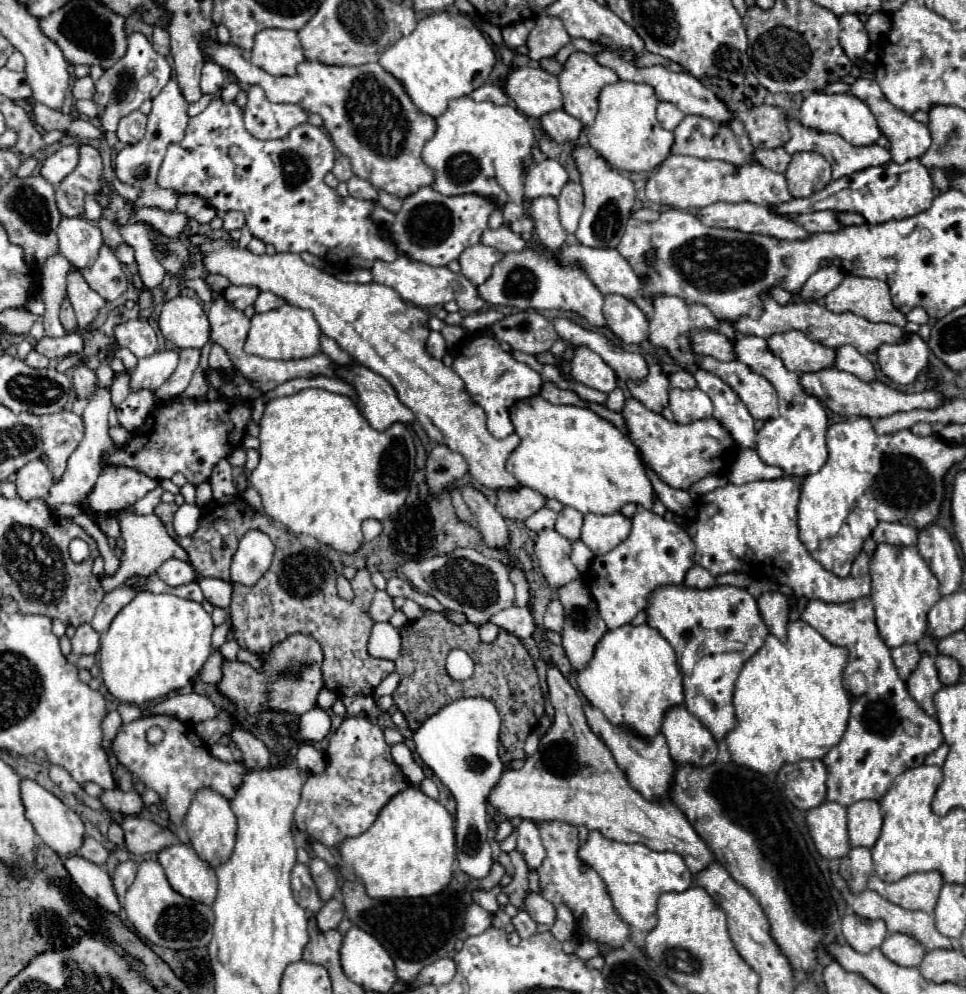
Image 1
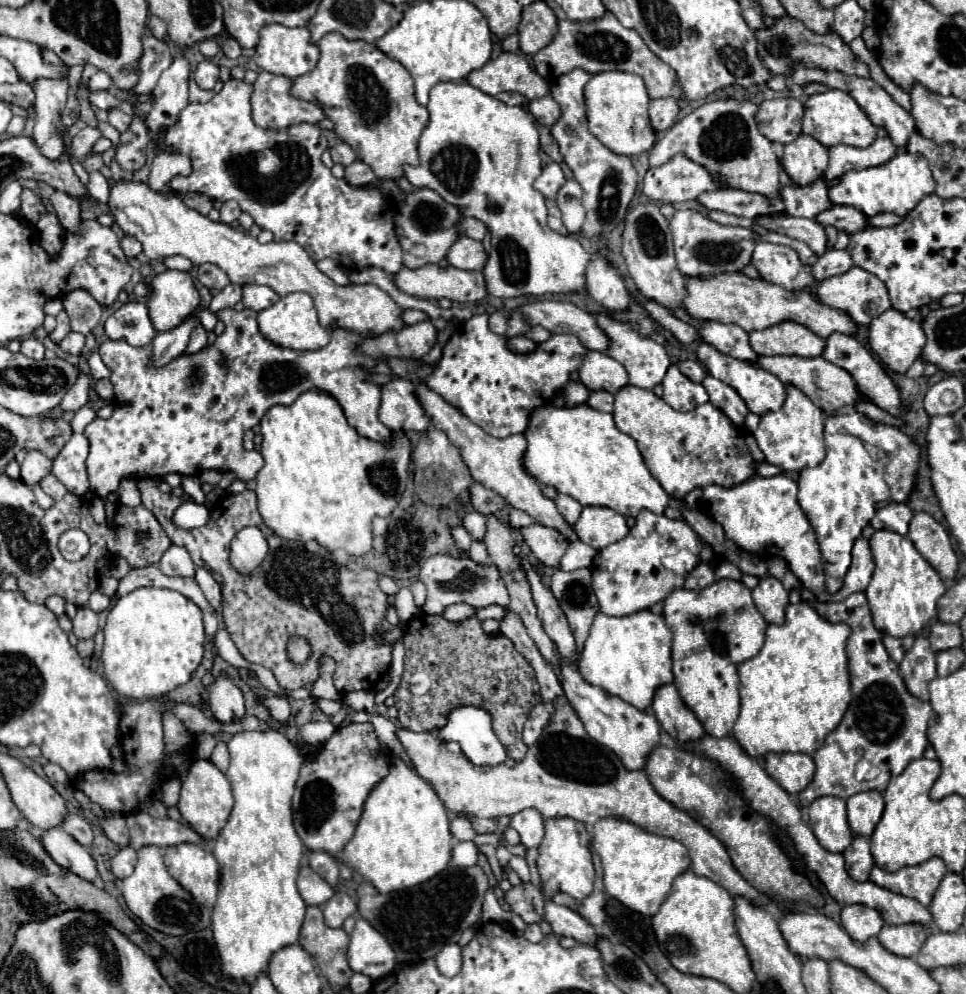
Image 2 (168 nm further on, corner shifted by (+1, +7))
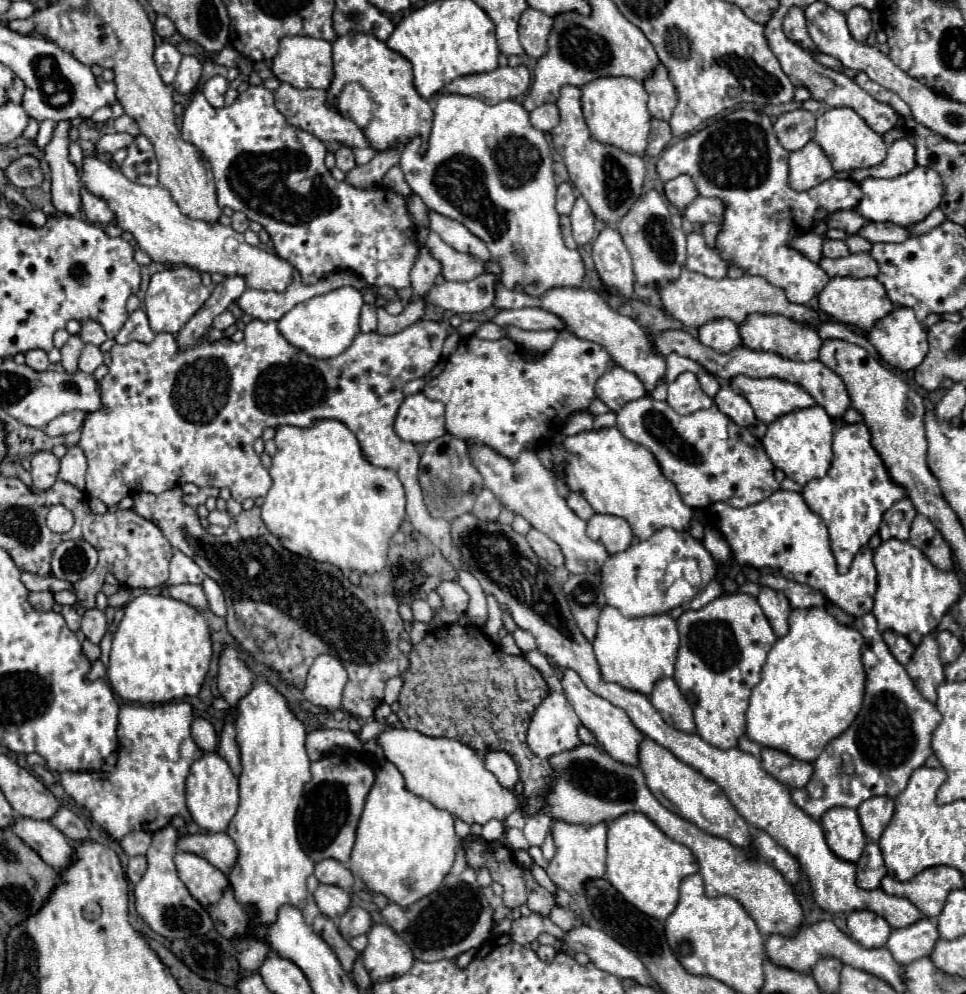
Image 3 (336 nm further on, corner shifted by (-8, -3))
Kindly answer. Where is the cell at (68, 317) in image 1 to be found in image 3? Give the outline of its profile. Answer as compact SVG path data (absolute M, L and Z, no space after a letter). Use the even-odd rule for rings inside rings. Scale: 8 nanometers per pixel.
M71 335L69 341L61 347L61 365L65 367L67 373L75 373L77 371L77 361L79 361L79 355L83 351L85 343L81 341L79 335Z

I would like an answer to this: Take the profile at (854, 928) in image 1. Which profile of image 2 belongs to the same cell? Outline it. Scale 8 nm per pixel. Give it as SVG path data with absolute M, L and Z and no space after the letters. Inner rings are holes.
M846 905L842 907L840 917L842 917L842 927L856 941L868 941L870 937L878 935L884 925L882 915L866 905Z

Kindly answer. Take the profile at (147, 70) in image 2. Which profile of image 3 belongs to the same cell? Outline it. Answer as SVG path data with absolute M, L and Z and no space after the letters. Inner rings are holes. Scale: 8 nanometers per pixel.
M163 43L155 49L155 65L159 69L163 83L171 85L175 81L179 63L181 63L181 53L171 43Z

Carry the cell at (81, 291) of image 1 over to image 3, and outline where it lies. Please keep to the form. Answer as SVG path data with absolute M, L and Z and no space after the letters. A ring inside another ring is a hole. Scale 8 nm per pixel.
M85 321L83 325L81 325L83 329L81 329L81 339L85 341L85 343L91 343L91 345L101 345L107 337L105 337L105 331L101 329L101 325L99 323L95 323L95 321Z

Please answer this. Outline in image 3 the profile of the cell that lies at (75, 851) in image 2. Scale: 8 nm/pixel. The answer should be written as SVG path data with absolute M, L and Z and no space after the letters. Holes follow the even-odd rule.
M17 817L11 829L53 869L59 871L71 863L71 843L65 839L65 835L59 835L59 831L55 831L49 821Z

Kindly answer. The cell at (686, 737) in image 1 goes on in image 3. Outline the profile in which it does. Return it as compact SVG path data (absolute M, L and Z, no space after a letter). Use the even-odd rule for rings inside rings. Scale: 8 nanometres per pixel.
M661 677L651 695L649 695L651 705L661 713L661 717L675 729L693 733L695 731L695 721L693 721L693 711L687 699L681 695L679 687L671 677Z

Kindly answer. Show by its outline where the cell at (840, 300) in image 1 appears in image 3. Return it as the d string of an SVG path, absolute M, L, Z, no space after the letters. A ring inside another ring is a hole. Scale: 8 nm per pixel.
M833 277L825 285L825 289L819 293L817 299L819 299L819 309L823 313L827 313L831 319L835 319L839 323L853 325L859 331L871 329L875 321L879 321L881 317L885 317L887 313L893 311L893 305L887 299L885 287L875 277L863 277L863 279L855 279L855 277Z

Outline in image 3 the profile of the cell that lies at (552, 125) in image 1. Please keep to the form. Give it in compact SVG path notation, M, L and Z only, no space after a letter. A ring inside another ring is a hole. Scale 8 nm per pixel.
M545 103L545 105L535 107L529 113L529 119L531 119L531 125L535 129L539 129L539 131L551 131L559 123L559 109L557 109L555 103Z

